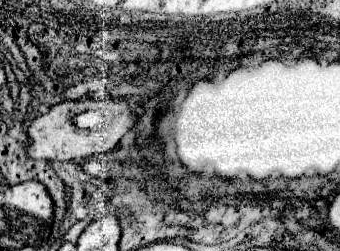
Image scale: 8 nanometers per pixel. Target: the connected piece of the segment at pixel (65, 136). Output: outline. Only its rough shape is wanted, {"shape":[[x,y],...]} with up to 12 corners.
{"shape":[[65,100],[27,130],[33,160],[81,164],[133,128],[125,100]]}

